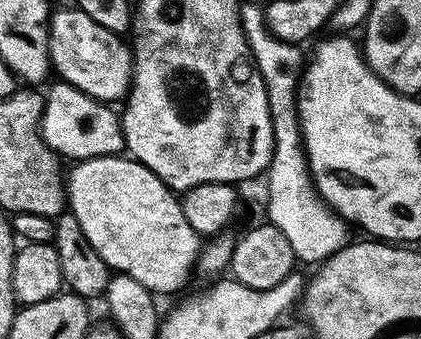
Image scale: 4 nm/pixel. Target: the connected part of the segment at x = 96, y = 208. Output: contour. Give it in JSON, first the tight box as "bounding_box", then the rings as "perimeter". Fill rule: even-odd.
{"bounding_box":[65,154,201,294],"perimeter":[[[127,154],[89,158],[72,163],[70,167],[71,173],[65,176],[65,200],[69,205],[69,211],[77,218],[77,222],[81,222],[81,230],[85,230],[85,238],[89,238],[89,242],[93,242],[93,250],[97,250],[97,254],[101,254],[101,258],[106,262],[108,268],[141,282],[141,286],[148,288],[152,294],[177,291],[186,280],[187,275],[193,272],[201,251],[201,237],[193,230],[193,226],[189,226],[189,218],[185,218],[180,197],[172,192],[165,182],[161,182],[161,178],[157,178],[157,174],[153,174],[153,170],[149,170],[140,160]]]}

